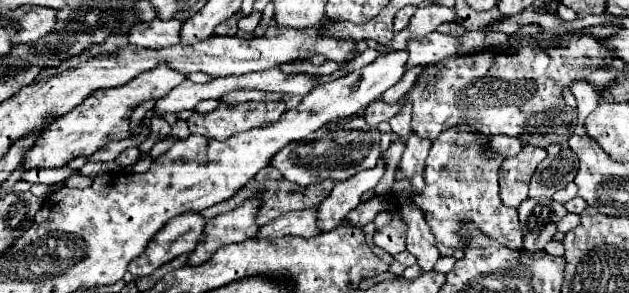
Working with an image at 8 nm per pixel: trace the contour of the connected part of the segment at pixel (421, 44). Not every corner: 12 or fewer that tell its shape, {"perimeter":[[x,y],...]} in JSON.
{"perimeter":[[433,31],[407,43],[409,67],[461,55],[461,37]]}

